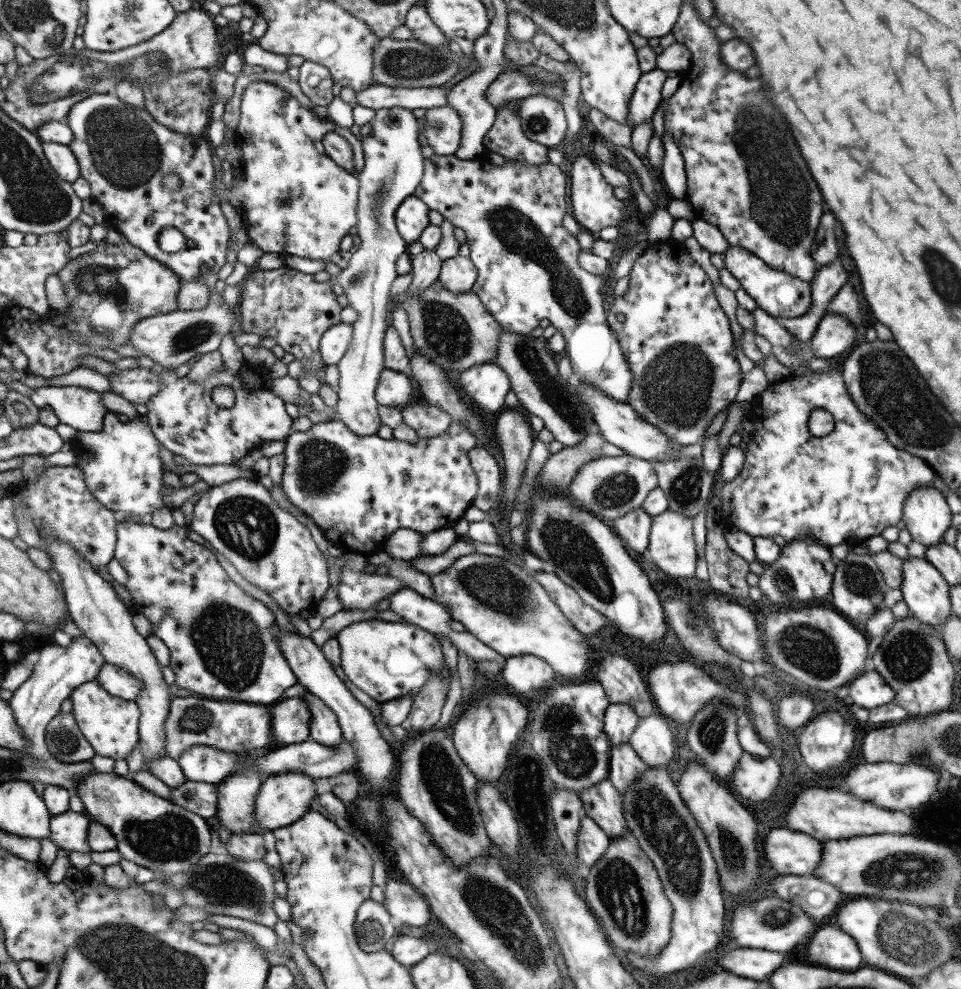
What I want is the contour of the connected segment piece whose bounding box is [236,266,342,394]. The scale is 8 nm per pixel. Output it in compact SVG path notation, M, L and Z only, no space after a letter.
M282 266L275 270L251 269L240 285L236 312L241 318L242 332L258 334L262 338L273 335L273 340L284 352L302 362L298 386L315 394L321 383L316 372L324 366L319 355L319 340L331 325L340 322L339 311L342 309L331 292L331 282L314 282L311 275Z

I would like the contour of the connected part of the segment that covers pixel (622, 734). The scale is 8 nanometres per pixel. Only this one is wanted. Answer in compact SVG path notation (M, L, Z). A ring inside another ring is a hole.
M608 704L604 710L603 732L611 745L627 743L629 735L637 726L637 716L627 704Z

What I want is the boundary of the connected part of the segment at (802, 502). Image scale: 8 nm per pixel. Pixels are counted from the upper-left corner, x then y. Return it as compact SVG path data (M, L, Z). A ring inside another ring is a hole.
M831 366L829 371L811 371L807 370L801 376L791 375L788 378L769 384L755 400L759 404L759 416L755 416L755 429L750 434L750 439L745 444L744 463L739 474L729 482L724 482L721 486L721 492L717 494L720 505L718 508L719 520L725 520L727 524L733 524L734 528L746 532L752 537L771 538L771 536L782 536L786 542L797 539L815 539L825 546L832 547L837 544L849 543L851 538L867 539L869 536L879 536L883 528L895 526L902 515L902 502L907 494L917 488L933 487L934 472L931 467L918 456L899 450L887 442L885 433L877 428L868 420L865 414L859 412L859 409L853 404L849 394L847 394L839 367ZM821 408L832 414L833 429L824 437L812 436L807 431L807 418L811 410Z

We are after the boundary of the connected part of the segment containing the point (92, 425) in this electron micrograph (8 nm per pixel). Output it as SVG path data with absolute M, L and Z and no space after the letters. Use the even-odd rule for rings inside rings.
M41 386L31 389L28 397L38 409L52 410L59 416L61 424L67 424L76 431L99 432L103 417L108 410L103 406L100 393L79 386Z

